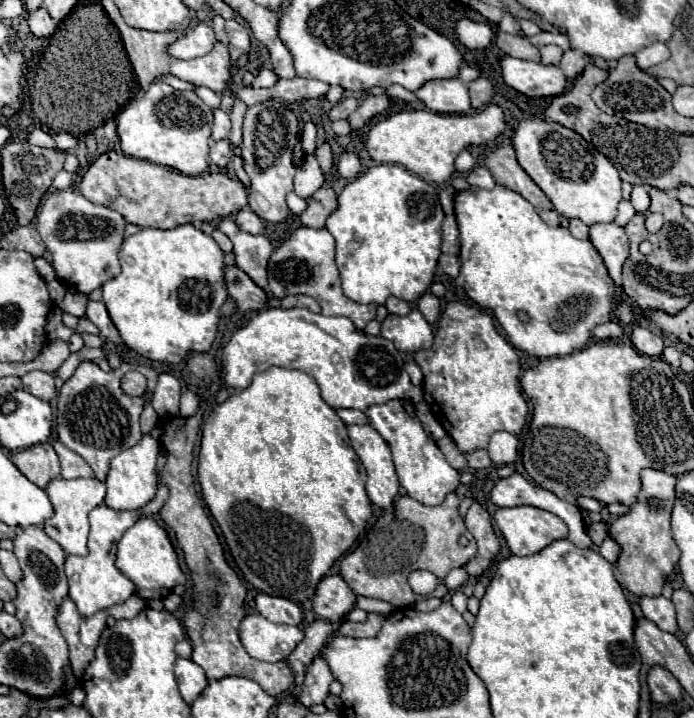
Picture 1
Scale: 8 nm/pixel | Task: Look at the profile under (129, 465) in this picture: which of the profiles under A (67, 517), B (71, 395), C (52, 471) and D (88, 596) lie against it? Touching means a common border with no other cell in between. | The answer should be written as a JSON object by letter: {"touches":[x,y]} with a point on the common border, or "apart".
{"A":{"touches":[105,492]},"B":{"touches":[119,453]},"C":"apart","D":{"touches":[118,509]}}

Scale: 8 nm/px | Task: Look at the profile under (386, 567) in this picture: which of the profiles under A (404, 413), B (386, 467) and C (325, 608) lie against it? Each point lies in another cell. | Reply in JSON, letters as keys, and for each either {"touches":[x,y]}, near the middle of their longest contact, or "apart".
{"A":{"touches":[425,503]},"B":{"touches":[392,503]},"C":{"touches":[348,585]}}

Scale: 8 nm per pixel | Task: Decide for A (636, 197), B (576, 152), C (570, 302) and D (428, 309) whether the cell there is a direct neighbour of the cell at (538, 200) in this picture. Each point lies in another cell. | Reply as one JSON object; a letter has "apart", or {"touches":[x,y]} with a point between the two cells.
{"A":"apart","B":{"touches":[534,181]},"C":{"touches":[529,203]},"D":"apart"}

